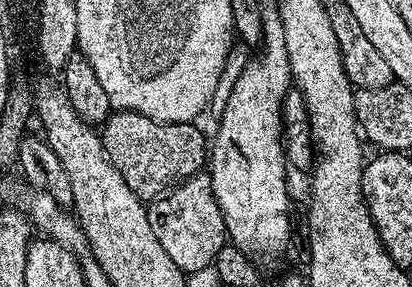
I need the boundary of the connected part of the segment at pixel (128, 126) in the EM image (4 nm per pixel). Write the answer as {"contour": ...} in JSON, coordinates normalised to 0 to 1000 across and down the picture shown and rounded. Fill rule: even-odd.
{"contour":[[[269,387],[243,446],[248,505],[291,620],[347,700],[362,704],[493,596],[505,557],[505,488],[471,425],[391,432],[335,390]]]}

